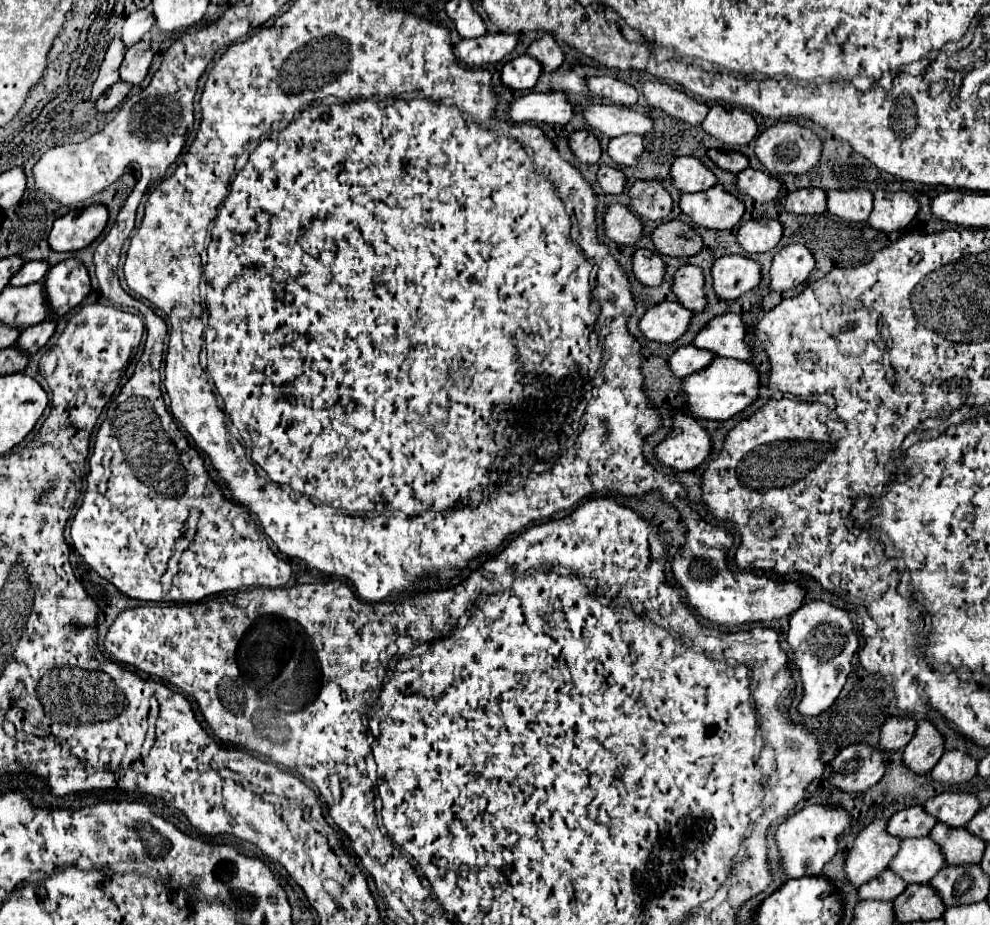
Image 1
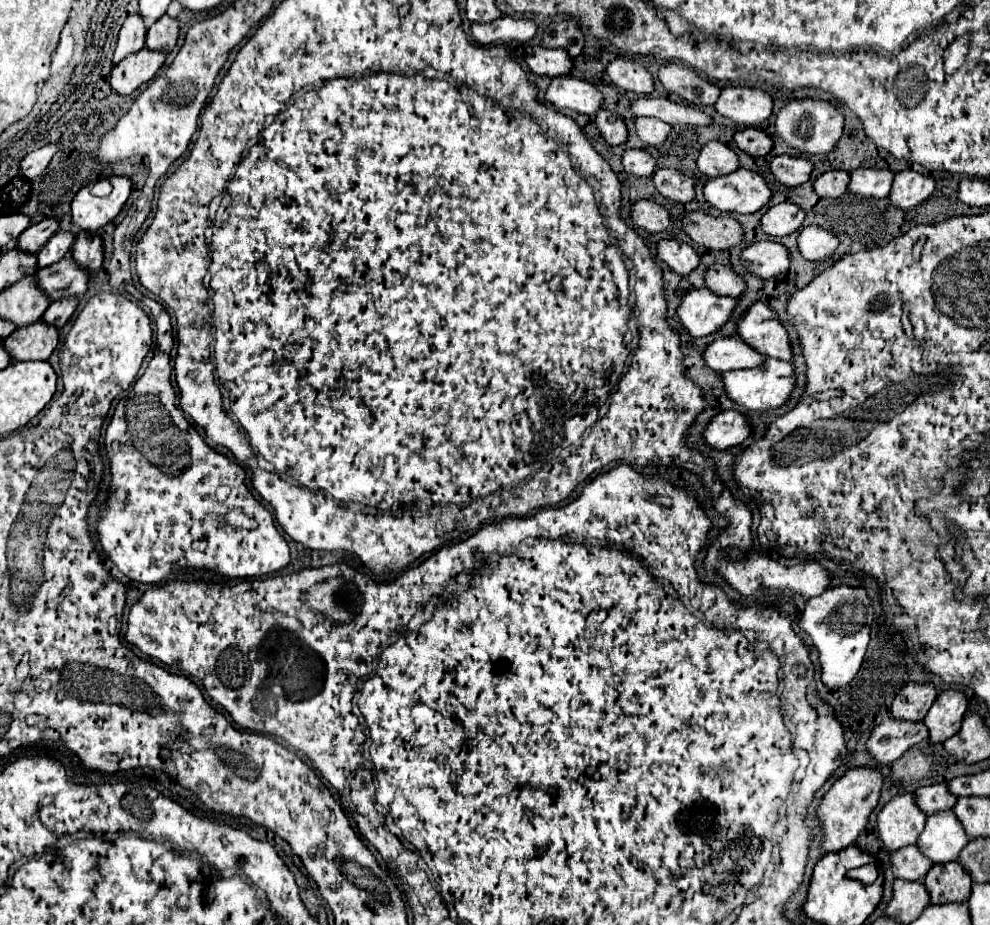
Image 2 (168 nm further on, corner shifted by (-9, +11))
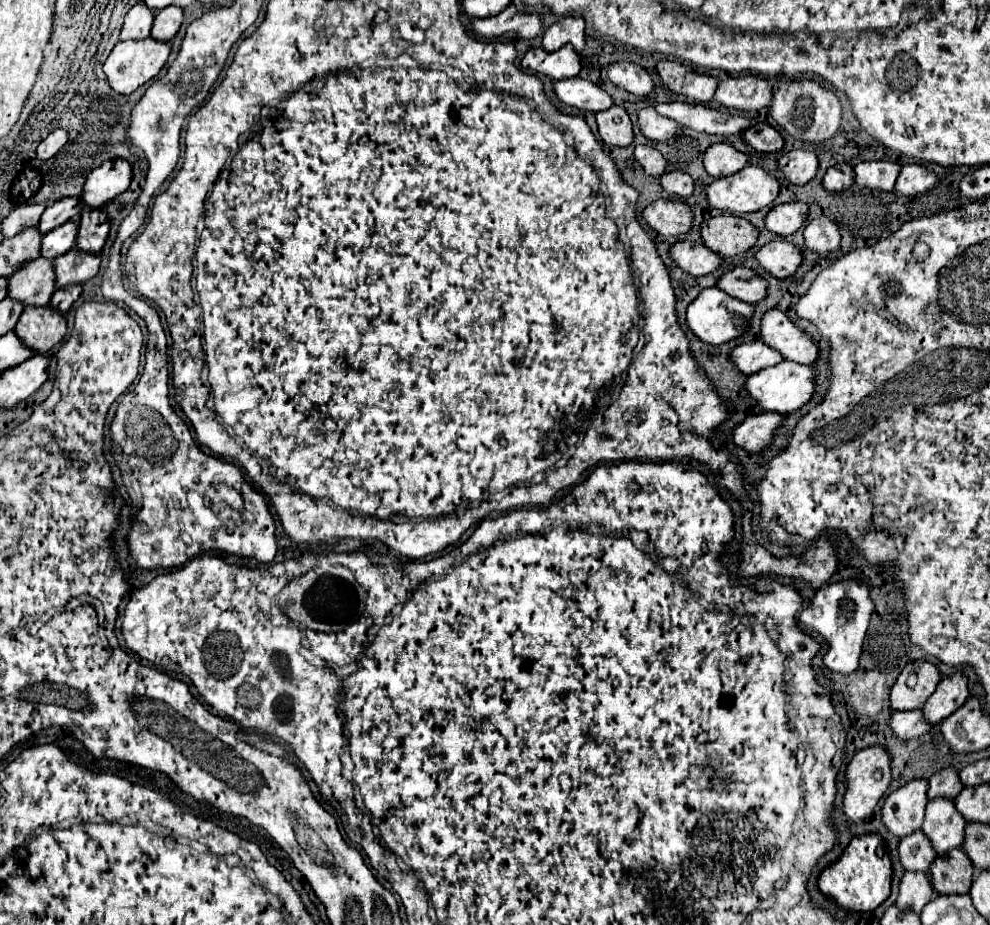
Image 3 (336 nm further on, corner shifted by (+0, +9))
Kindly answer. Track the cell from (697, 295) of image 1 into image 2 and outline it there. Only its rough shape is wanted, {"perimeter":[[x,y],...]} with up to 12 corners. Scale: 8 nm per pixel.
{"perimeter":[[714,264],[704,282],[718,296],[740,296],[744,280],[728,266]]}

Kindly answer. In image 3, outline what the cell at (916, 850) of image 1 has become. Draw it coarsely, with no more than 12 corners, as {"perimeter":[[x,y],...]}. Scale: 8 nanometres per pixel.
{"perimeter":[[949,798],[927,804],[921,830],[937,854],[963,844],[967,820]]}

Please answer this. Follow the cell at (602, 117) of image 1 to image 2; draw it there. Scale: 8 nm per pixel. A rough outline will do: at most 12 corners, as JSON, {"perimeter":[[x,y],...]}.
{"perimeter":[[636,98],[634,118],[652,116],[676,124],[710,124],[704,112],[668,98]]}

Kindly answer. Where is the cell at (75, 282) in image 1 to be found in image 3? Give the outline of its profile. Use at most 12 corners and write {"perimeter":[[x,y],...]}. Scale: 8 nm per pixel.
{"perimeter":[[105,208],[83,210],[77,248],[99,254],[109,236]]}

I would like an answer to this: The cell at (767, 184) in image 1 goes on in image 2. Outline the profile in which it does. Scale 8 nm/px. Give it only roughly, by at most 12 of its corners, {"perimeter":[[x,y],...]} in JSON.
{"perimeter":[[784,154],[770,160],[770,172],[784,186],[800,186],[812,164]]}

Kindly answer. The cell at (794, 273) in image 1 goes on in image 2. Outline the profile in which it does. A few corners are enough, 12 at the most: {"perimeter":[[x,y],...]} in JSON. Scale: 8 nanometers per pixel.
{"perimeter":[[806,226],[798,252],[808,262],[824,260],[838,238],[820,226]]}

